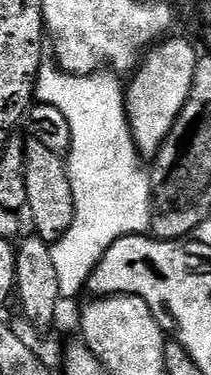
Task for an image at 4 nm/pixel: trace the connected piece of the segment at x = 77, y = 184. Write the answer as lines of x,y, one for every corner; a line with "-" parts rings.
44,64
39,67
39,79
35,82
35,98
42,105
57,108
57,112
61,112
65,120
69,120
71,129
71,149
67,151
65,161
69,184
73,188
75,219
69,232
51,246
53,264
57,268
57,285
61,288
59,296
60,299
67,300
84,293
95,266
114,242
130,234
147,234
150,231
153,213
151,176
146,169
139,170
141,155
135,147
135,138
131,135
131,126
127,122
125,86
120,75
114,72
67,74
58,65

